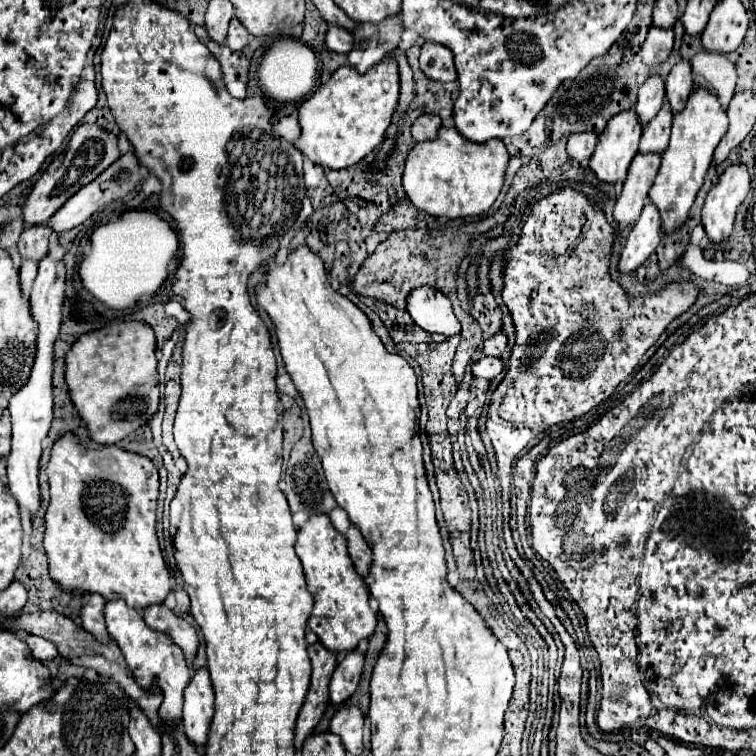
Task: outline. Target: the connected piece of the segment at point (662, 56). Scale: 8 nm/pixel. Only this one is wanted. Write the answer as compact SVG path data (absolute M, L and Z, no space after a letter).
M651 25L643 43L643 61L651 65L663 63L673 49L673 29L663 29Z

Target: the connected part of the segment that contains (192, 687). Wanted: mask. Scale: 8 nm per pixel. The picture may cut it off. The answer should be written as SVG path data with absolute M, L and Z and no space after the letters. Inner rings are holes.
M197 669L191 683L185 689L185 705L183 705L183 733L191 739L197 749L201 749L209 735L209 725L213 719L215 695L213 685L209 681L207 669Z

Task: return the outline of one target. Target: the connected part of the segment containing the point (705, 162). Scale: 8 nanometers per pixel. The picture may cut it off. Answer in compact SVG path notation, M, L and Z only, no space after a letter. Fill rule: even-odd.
M703 87L695 89L689 95L687 105L679 113L673 115L671 139L663 153L661 169L659 169L655 183L649 191L649 199L661 209L663 235L671 235L675 231L675 227L685 223L687 213L689 213L689 209L697 197L697 191L703 185L705 173L711 165L713 151L719 145L719 141L723 139L723 135L727 133L727 125L729 125L729 121L727 121L725 109L717 101L717 97Z

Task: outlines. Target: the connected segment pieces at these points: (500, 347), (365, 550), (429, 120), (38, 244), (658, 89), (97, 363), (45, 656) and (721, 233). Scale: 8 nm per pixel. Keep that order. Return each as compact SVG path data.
M495 333L493 337L489 337L485 343L483 343L483 351L485 355L493 355L493 357L501 357L501 353L505 351L507 347L507 337L505 333Z
M351 525L345 533L345 539L347 539L349 555L353 559L353 565L355 565L357 573L361 573L361 577L367 577L369 575L369 563L371 563L371 549L365 543L361 531L355 525Z
M419 115L411 125L411 135L417 143L421 143L427 139L435 139L439 127L441 127L439 115Z
M35 225L31 229L25 229L19 237L19 243L17 243L19 255L23 259L33 259L33 261L39 263L49 251L51 233L53 231L47 225Z
M651 75L639 89L639 101L635 105L635 111L641 119L641 125L651 121L655 113L661 109L665 101L665 81L659 75Z
M119 323L107 329L81 335L65 355L67 369L65 379L69 387L69 397L81 423L89 431L89 439L99 445L115 445L135 429L145 425L159 409L159 375L155 357L155 333L145 323Z
M27 635L25 643L31 649L31 657L41 661L41 663L53 661L57 657L57 647L51 641L47 641L47 639L39 639L35 635Z
M743 163L729 165L709 189L703 205L705 233L713 243L723 243L735 223L735 215L751 189L751 175Z

